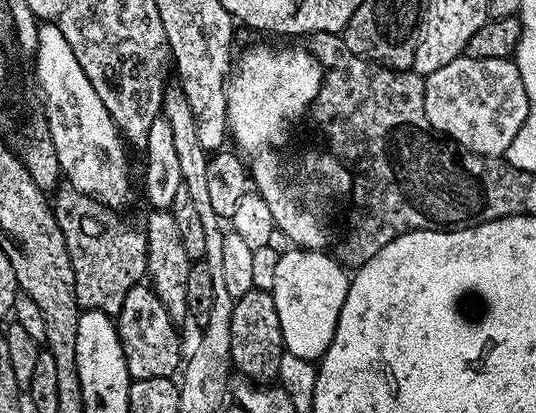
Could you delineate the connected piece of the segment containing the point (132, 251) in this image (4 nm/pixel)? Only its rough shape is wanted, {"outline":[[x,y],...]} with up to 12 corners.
{"outline":[[69,186],[52,207],[78,307],[117,317],[145,235]]}

